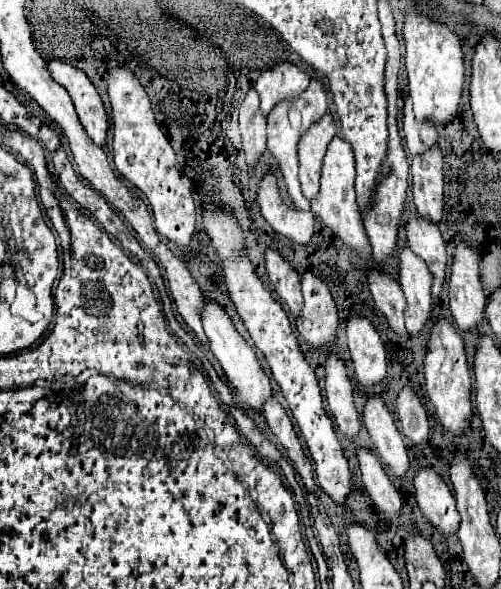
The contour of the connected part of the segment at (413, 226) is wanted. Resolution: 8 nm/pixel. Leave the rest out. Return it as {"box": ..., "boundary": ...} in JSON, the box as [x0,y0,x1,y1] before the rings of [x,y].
{"box":[407,216,447,302],"boundary":[[[415,216],[407,222],[407,244],[409,248],[425,260],[429,270],[433,272],[433,298],[441,302],[441,292],[445,288],[445,270],[447,270],[447,244],[437,228],[429,220]]]}

